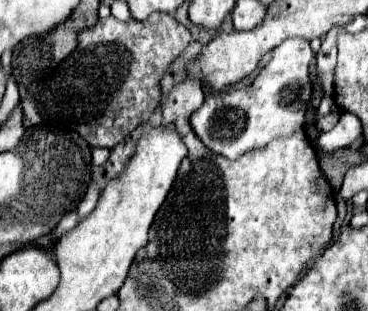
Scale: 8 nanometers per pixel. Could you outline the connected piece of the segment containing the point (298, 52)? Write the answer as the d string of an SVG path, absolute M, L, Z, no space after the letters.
M287 39L275 51L271 61L261 69L251 85L211 93L205 103L191 115L191 127L213 153L237 159L243 153L261 149L277 137L293 135L303 129L307 103L311 97L309 63L315 53L305 39Z

